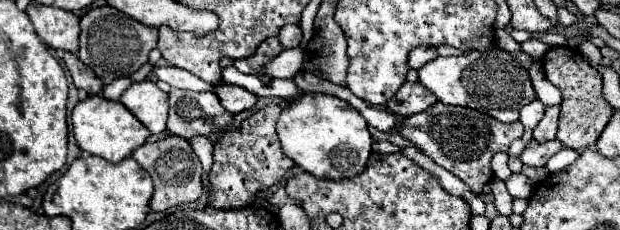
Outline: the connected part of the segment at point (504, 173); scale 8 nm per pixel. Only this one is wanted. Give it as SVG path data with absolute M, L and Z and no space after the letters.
M497 152L495 156L493 156L493 162L491 162L491 168L493 168L493 174L497 176L497 178L501 178L501 180L507 180L513 172L509 170L509 166L507 166L507 152Z

